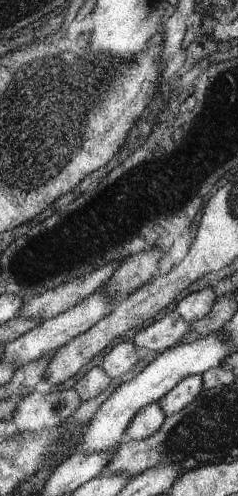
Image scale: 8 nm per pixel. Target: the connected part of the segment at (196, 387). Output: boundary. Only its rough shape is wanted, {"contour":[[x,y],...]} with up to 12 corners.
{"contour":[[202,375],[184,378],[159,400],[166,417],[177,414],[203,390]]}

